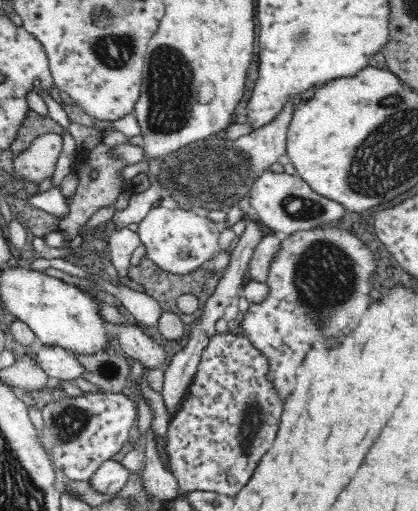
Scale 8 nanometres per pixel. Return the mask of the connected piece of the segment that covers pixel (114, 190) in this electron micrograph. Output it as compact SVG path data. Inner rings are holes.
M102 144L87 155L86 170L80 174L80 182L77 187L76 197L71 204L68 214L59 222L60 232L58 232L58 234L60 234L61 244L63 244L63 246L70 246L70 242L76 240L76 236L79 235L80 226L83 226L98 208L112 204L116 196L120 194L120 190L131 188L130 184L117 182L115 172L120 167L124 167L125 164L119 164L119 162L109 160L109 152L107 152L107 150L108 148ZM94 168L98 170L98 177L96 179L90 179L88 173Z

